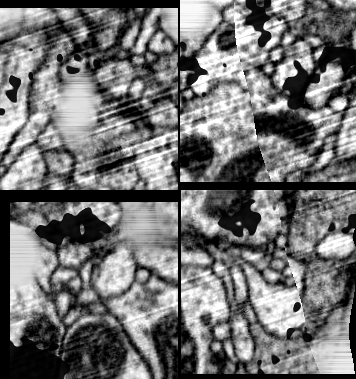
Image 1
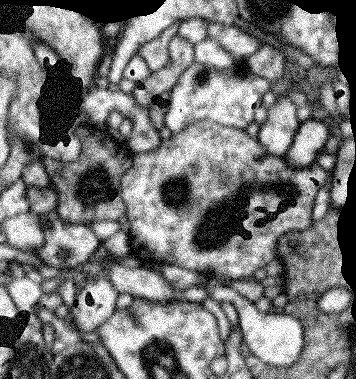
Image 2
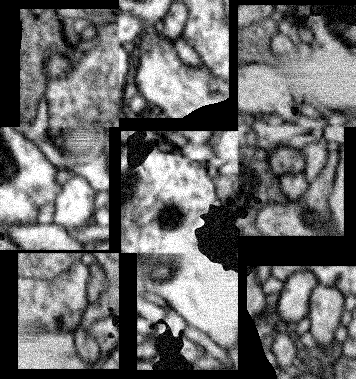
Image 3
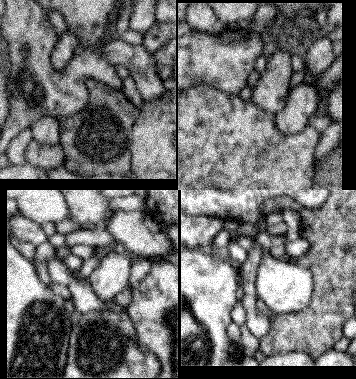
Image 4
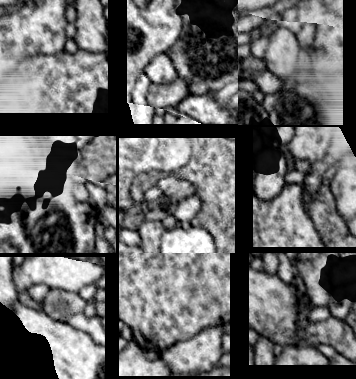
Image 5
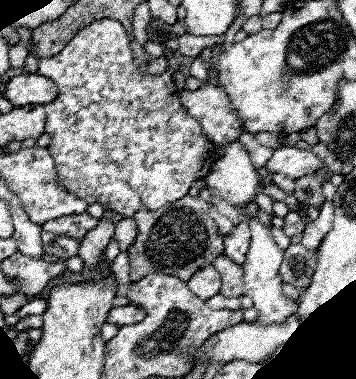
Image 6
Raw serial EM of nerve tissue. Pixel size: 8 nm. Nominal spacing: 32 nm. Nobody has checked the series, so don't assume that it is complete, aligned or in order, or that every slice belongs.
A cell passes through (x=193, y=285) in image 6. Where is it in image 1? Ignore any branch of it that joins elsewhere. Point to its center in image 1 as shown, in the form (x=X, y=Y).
(x=49, y=140)

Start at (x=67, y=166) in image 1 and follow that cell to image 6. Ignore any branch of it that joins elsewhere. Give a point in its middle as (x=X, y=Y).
(x=231, y=273)

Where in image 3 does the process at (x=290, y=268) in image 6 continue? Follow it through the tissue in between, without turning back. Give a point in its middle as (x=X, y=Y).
(x=188, y=350)

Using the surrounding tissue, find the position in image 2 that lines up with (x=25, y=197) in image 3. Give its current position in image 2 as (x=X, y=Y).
(x=139, y=323)

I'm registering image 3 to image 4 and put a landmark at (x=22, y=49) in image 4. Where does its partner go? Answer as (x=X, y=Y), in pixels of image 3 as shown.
(x=215, y=17)

